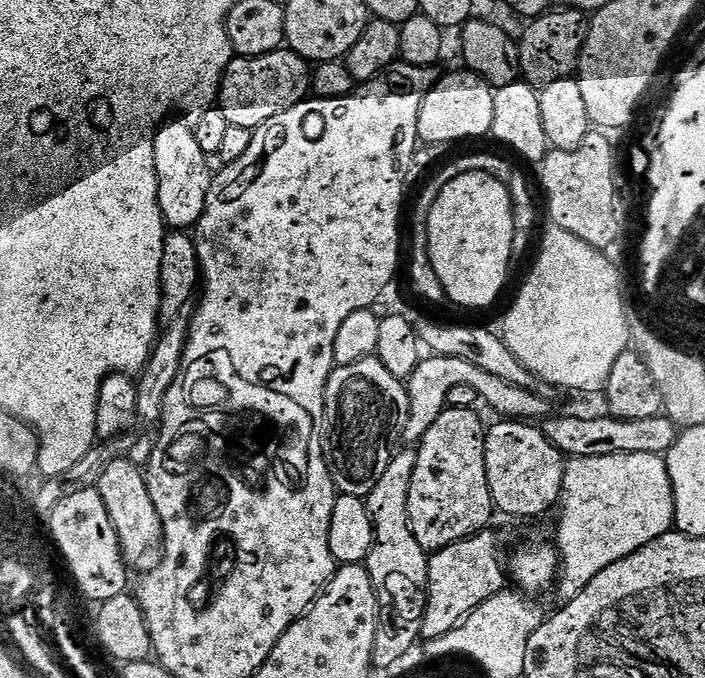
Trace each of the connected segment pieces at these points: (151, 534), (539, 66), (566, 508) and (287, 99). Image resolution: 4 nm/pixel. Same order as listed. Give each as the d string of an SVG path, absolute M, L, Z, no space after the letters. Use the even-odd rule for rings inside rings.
M127 458L112 460L101 470L100 481L95 481L94 487L100 493L102 502L106 502L106 514L110 514L110 522L114 522L124 563L129 569L136 571L137 568L140 574L152 572L160 564L164 531L154 498L150 498L147 475L141 465Z
M579 8L549 10L537 16L519 37L520 75L523 83L539 90L550 86L550 82L567 80L577 71L580 55L588 37L589 17Z
M606 454L602 458L571 457L564 466L564 489L558 513L560 529L555 547L560 554L558 589L561 601L578 598L606 566L622 562L646 542L673 531L674 490L664 456L654 454Z
M287 46L261 56L236 56L224 71L220 83L218 107L226 114L230 126L253 130L261 128L270 118L282 114L290 106L309 99L312 91L312 68L309 61Z

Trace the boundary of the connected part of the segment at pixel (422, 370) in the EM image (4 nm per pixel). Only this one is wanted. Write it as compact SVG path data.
M428 354L421 359L420 364L414 370L414 374L409 376L406 381L408 397L410 398L410 414L406 418L402 437L405 445L419 445L420 439L426 434L426 430L430 430L430 426L434 426L434 422L438 422L444 409L449 407L450 390L454 390L458 386L470 386L474 389L477 397L481 401L484 399L500 418L521 422L540 422L553 415L554 412L551 402L546 397L539 396L539 391L514 386L510 382L502 382L502 378L498 378L494 374L486 374L486 370L478 370L478 366L465 362L463 358Z

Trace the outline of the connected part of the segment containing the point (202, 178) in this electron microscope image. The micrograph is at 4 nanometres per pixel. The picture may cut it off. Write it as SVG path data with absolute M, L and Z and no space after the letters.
M172 118L156 129L154 166L158 174L158 202L164 223L172 230L192 230L206 210L206 198L214 179L210 157L198 146L195 127L180 118Z

